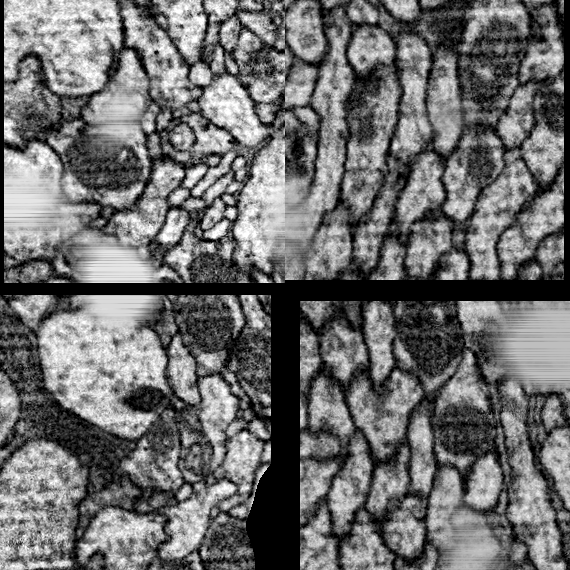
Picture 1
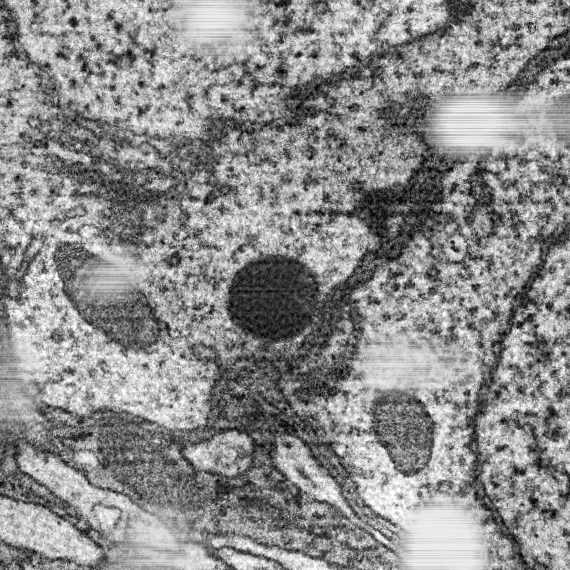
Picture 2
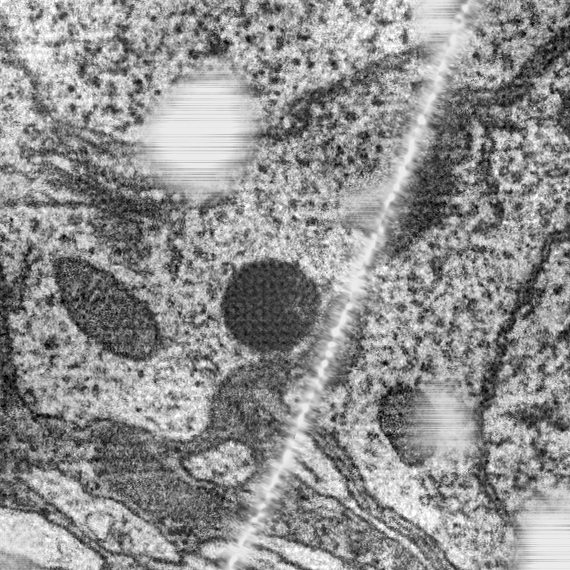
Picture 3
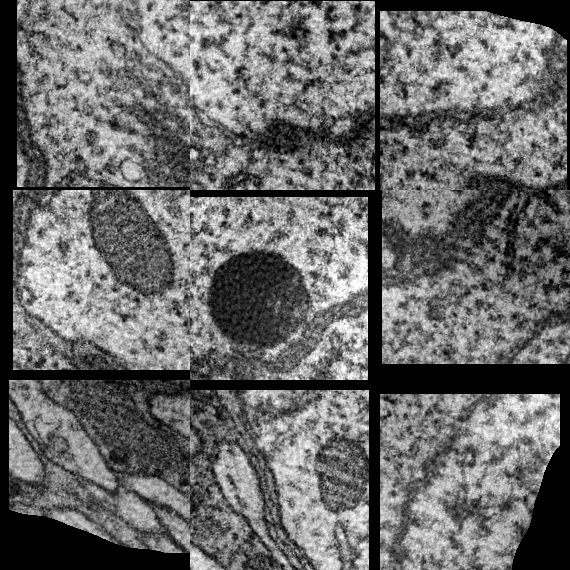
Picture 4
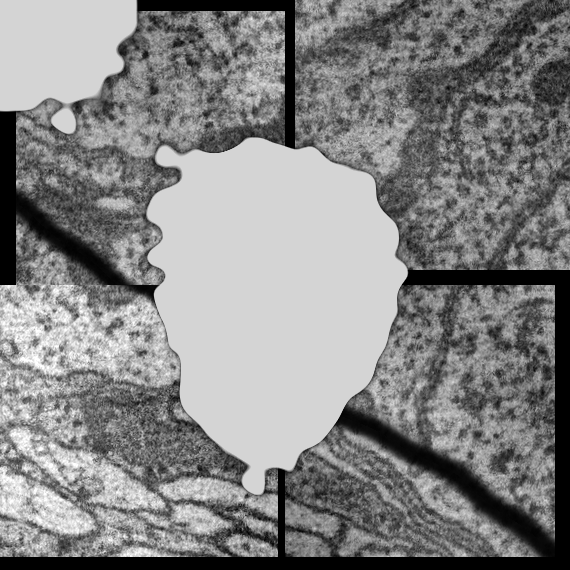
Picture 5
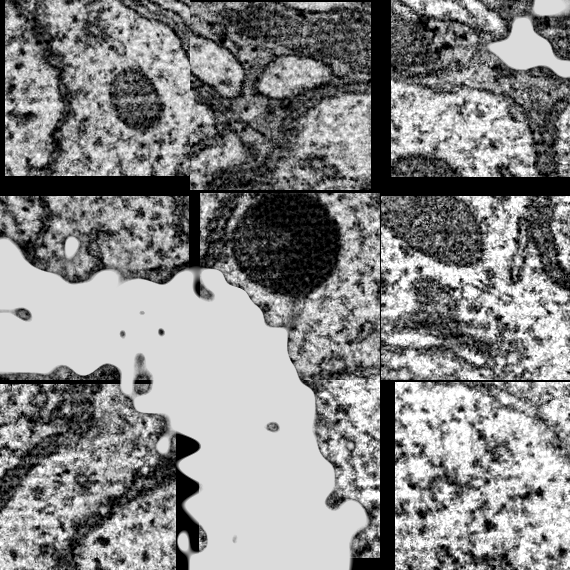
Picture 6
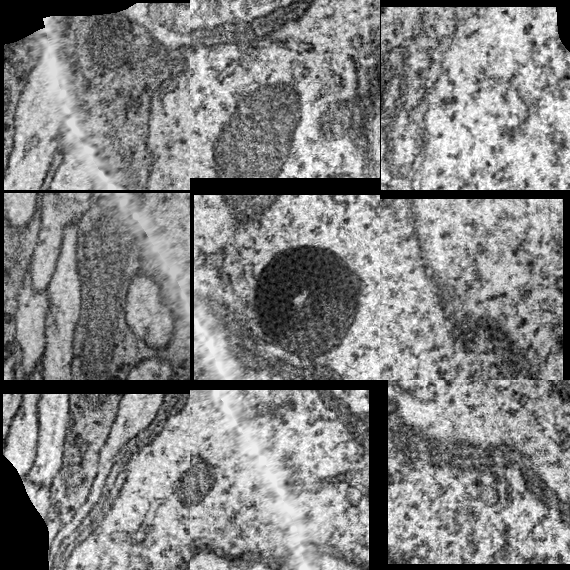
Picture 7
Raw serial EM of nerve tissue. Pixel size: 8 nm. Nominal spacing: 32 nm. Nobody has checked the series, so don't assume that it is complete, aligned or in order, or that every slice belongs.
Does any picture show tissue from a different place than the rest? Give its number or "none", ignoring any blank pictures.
1

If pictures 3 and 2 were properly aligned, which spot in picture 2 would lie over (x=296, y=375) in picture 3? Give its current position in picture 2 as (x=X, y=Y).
(x=298, y=367)

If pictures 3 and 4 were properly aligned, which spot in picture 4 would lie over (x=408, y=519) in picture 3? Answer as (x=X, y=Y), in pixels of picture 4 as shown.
(x=309, y=562)

